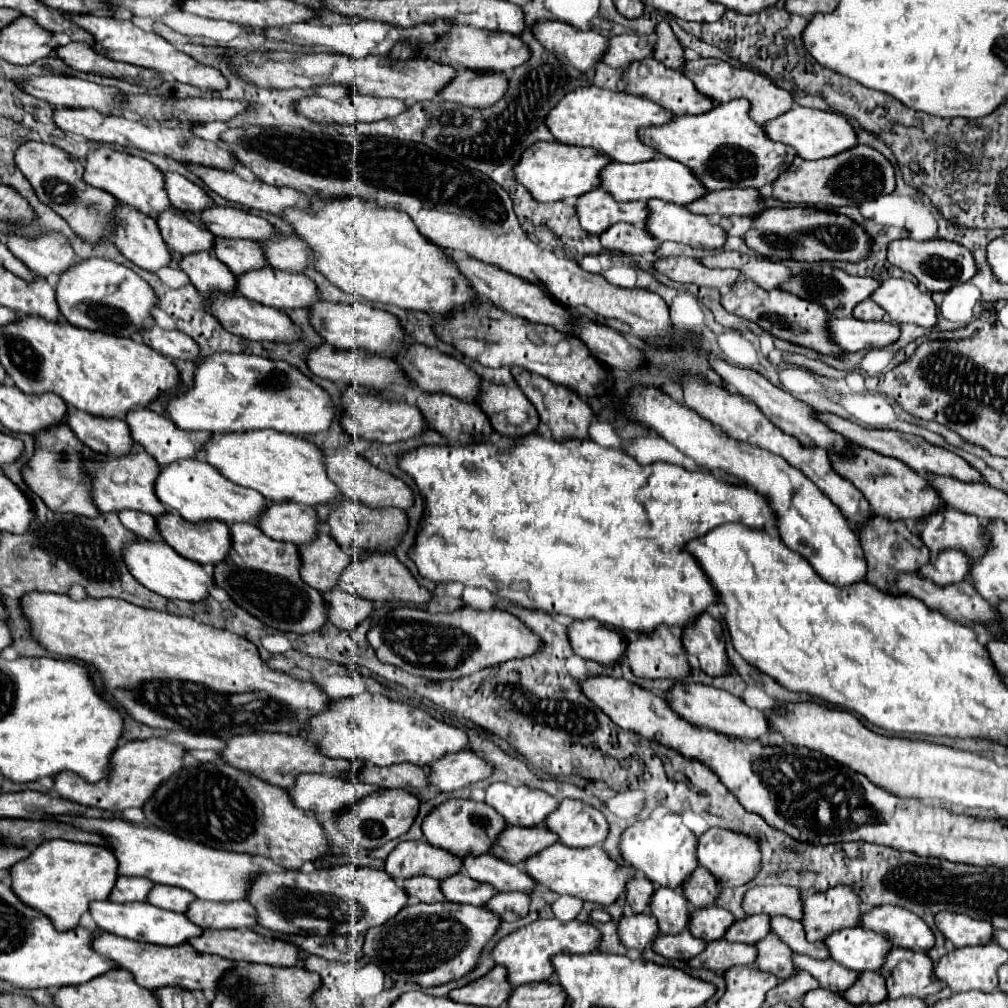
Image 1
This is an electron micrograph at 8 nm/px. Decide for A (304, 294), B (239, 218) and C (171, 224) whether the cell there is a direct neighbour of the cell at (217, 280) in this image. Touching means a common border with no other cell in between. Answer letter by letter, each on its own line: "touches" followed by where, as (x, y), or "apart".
A: touches (235, 283)
B: apart
C: touches (196, 252)

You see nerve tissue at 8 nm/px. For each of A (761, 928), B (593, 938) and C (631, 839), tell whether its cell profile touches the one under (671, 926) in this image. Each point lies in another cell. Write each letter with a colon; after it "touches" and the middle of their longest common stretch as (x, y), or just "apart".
A: apart
B: apart
C: touches (669, 887)

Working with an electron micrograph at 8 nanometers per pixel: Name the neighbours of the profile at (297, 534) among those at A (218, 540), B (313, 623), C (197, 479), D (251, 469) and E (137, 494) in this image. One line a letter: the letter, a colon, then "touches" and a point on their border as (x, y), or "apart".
A: apart
B: touches (273, 537)
C: touches (262, 512)
D: touches (291, 501)
E: apart

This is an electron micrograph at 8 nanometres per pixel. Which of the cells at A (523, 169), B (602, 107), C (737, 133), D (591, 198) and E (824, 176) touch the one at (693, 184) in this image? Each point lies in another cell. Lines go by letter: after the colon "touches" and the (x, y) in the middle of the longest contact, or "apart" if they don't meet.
A: touches (602, 170)
B: touches (635, 162)
C: touches (688, 167)
D: touches (618, 200)
E: apart

